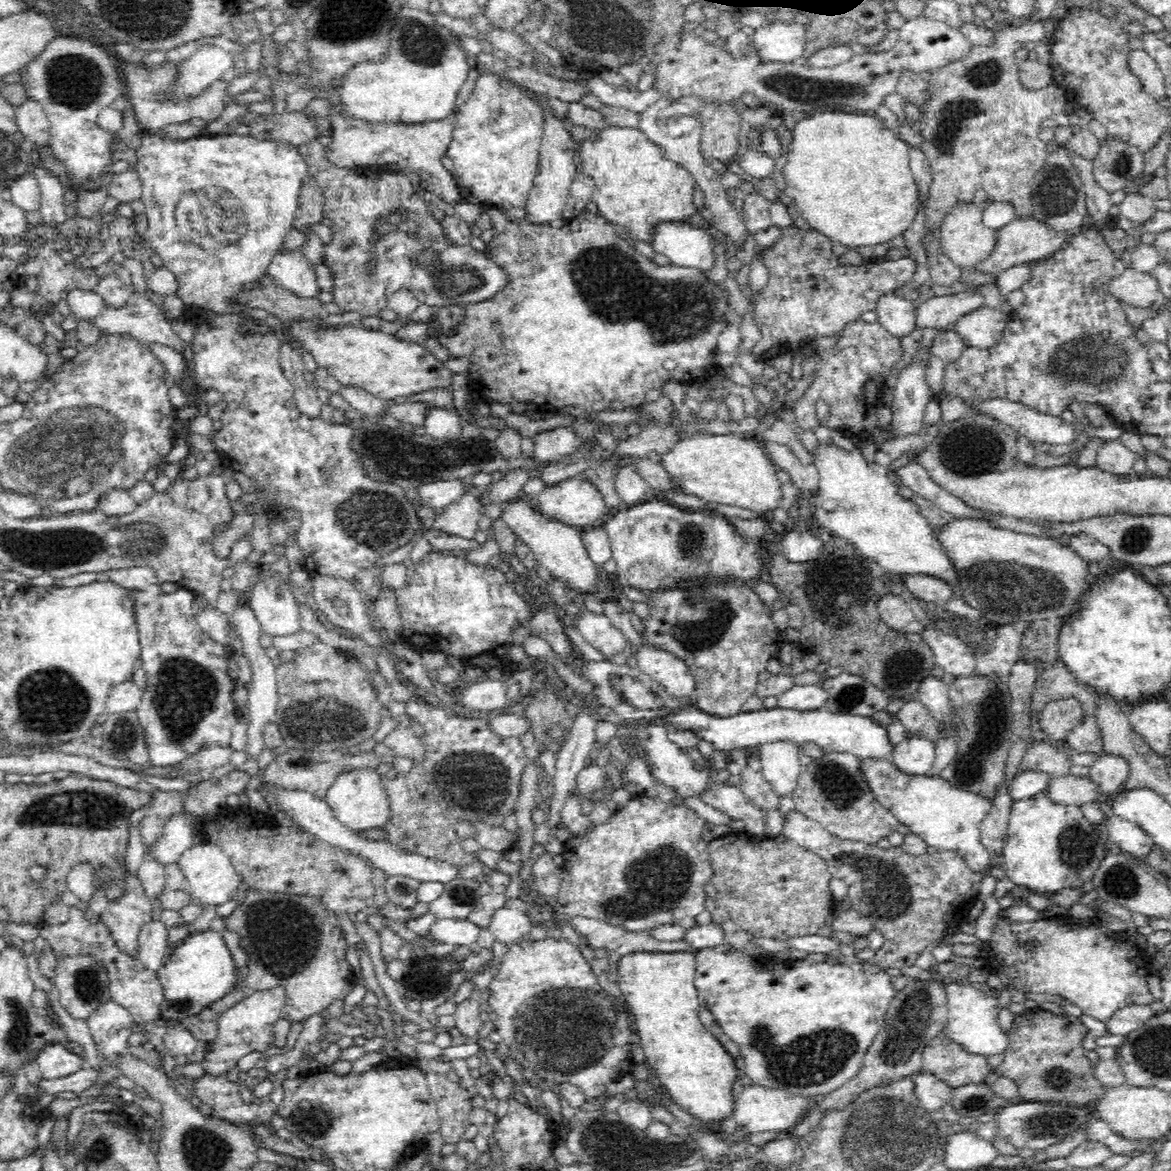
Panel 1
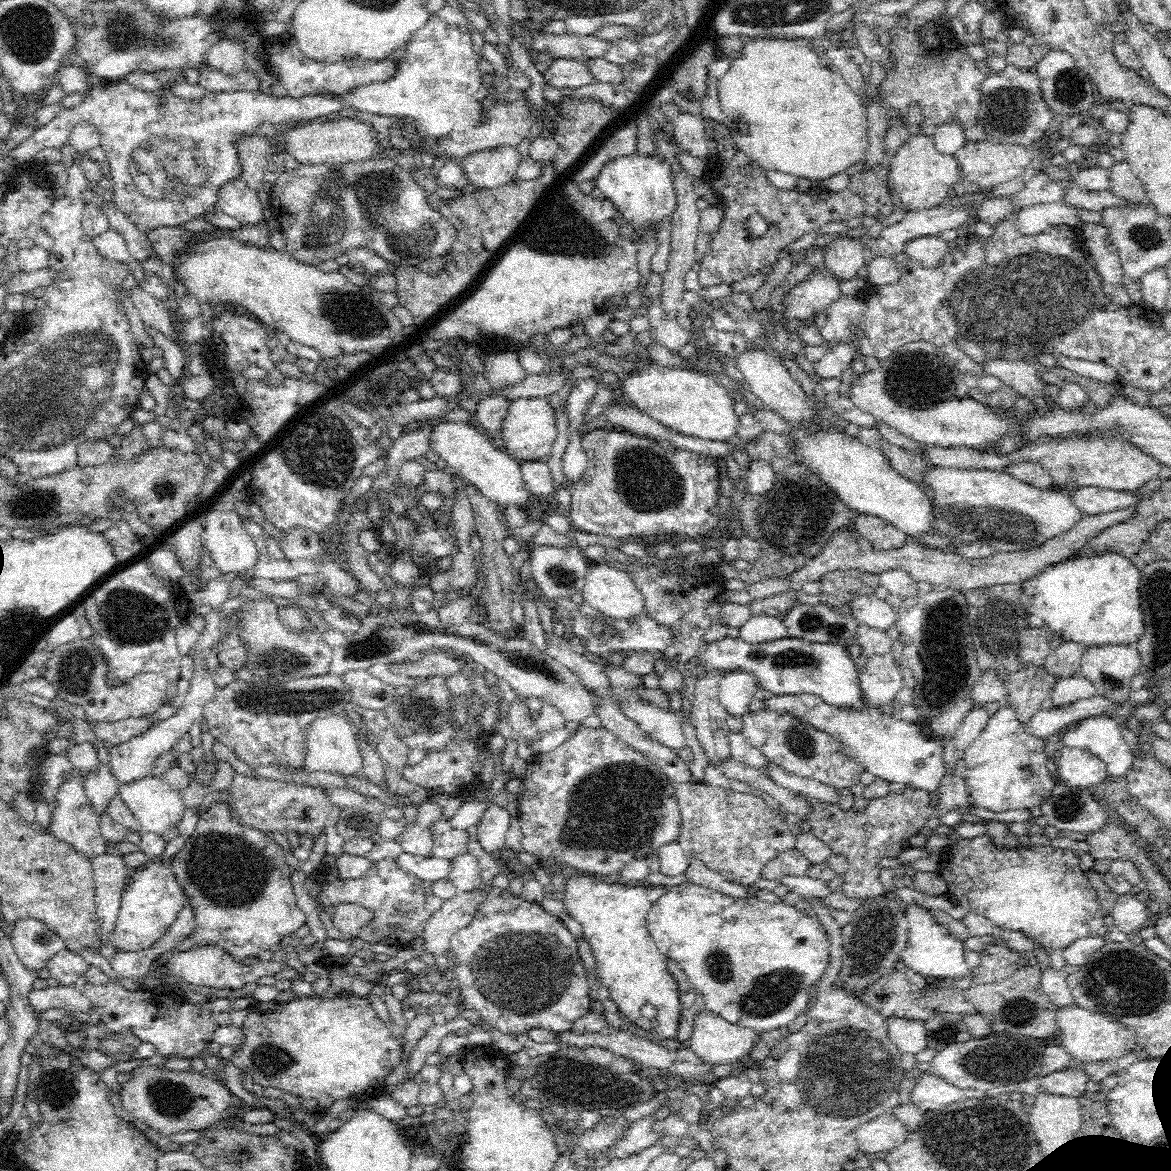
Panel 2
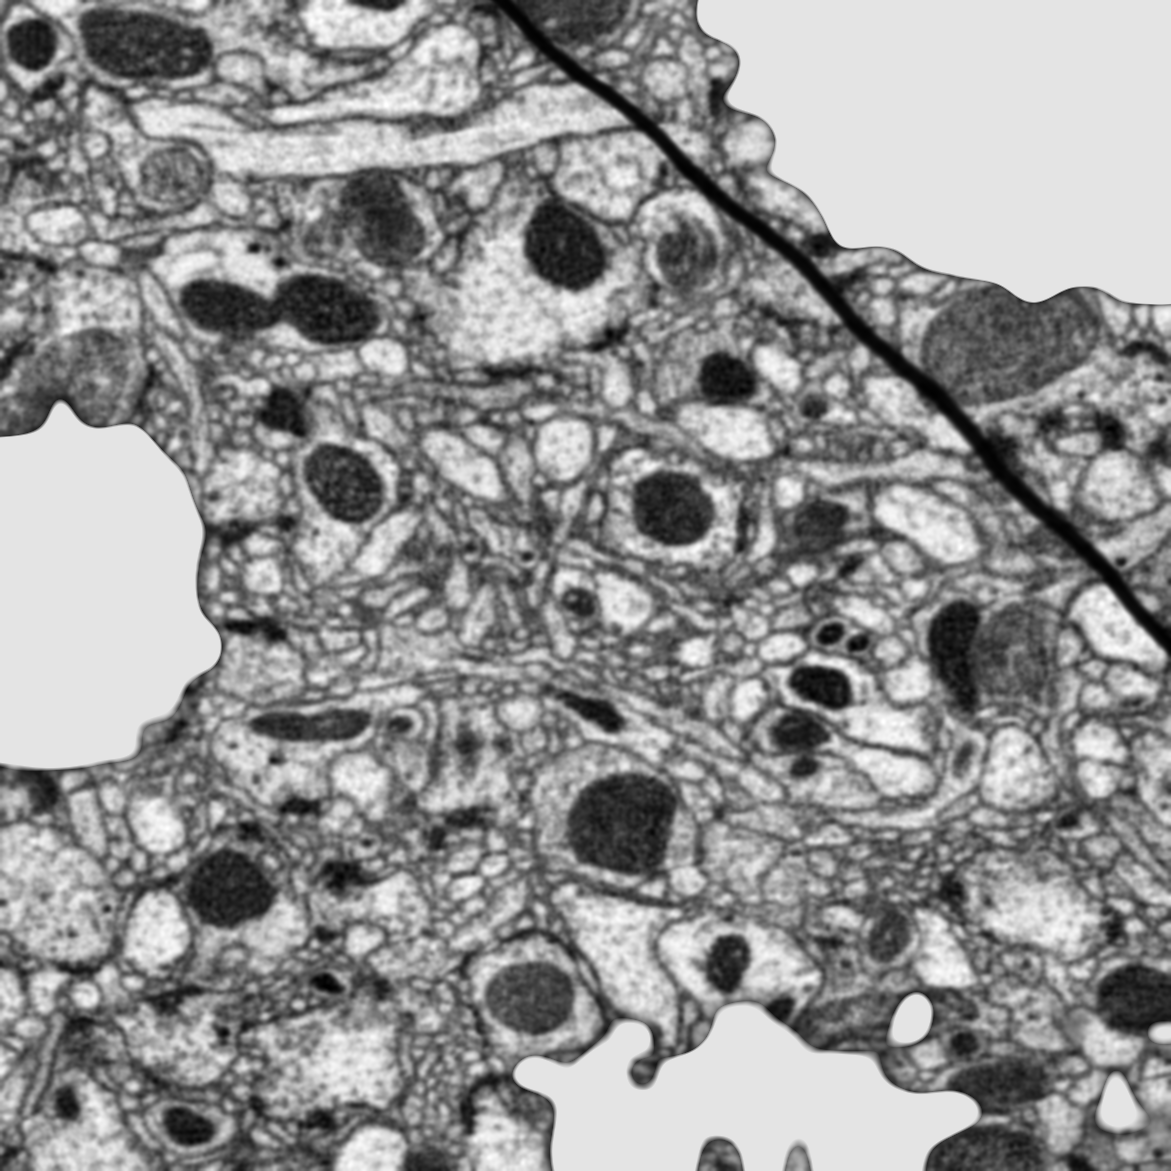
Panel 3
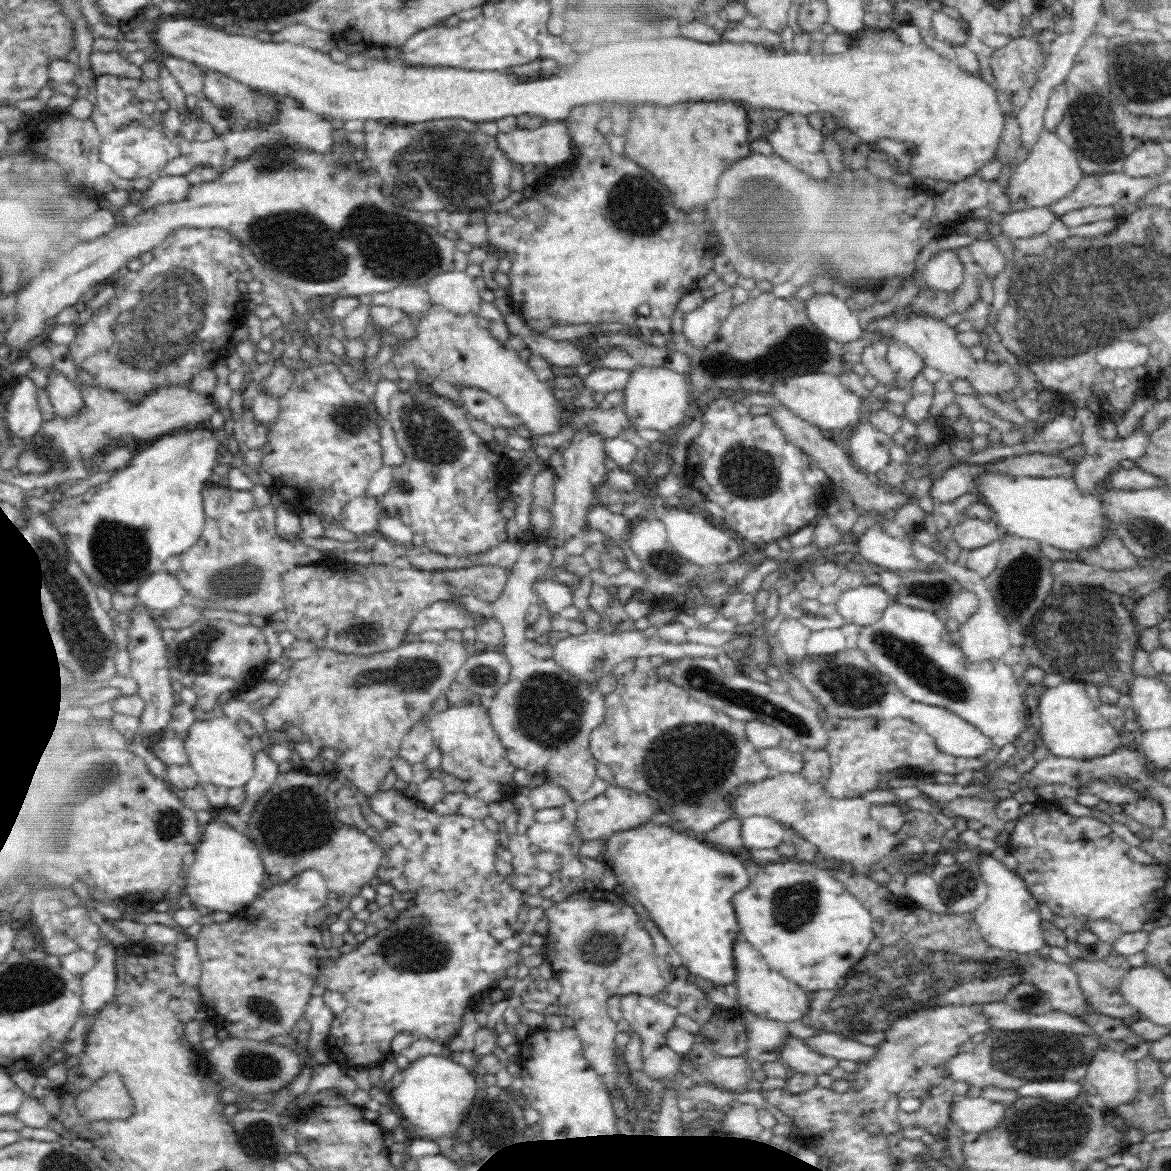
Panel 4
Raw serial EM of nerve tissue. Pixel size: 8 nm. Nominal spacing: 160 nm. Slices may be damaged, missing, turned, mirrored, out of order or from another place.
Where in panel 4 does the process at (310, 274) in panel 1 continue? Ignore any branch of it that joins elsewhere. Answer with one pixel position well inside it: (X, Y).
(304, 128)

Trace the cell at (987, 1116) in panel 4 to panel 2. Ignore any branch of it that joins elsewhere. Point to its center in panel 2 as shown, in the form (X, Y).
(885, 1134)

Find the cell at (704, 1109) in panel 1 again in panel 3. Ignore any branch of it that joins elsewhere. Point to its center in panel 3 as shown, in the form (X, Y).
(617, 934)

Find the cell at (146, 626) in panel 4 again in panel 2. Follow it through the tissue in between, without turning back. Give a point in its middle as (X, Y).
(74, 822)

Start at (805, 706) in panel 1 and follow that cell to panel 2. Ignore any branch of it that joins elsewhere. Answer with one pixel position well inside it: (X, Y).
(759, 629)

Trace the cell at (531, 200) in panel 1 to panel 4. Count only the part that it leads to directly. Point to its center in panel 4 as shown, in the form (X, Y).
(549, 146)

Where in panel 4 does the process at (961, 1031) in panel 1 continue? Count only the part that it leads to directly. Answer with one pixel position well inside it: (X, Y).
(1010, 920)

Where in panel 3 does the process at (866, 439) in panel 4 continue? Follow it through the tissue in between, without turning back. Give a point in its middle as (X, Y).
(789, 491)

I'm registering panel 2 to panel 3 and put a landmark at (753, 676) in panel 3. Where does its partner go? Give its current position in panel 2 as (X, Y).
(742, 654)

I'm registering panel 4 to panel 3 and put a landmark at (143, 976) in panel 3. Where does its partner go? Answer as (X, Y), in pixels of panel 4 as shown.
(211, 916)

